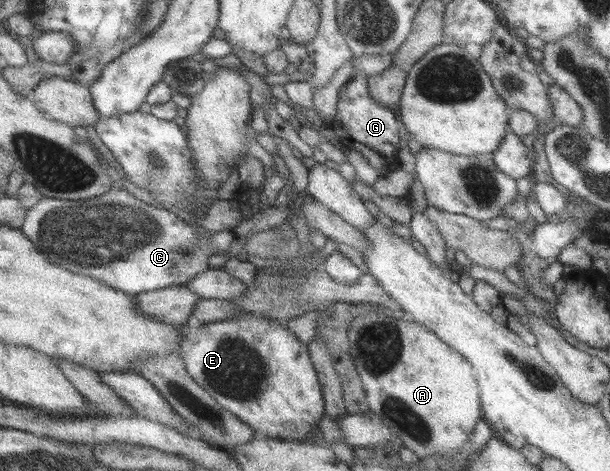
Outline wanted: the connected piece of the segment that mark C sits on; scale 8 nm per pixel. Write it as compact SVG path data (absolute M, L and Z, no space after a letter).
M113 189L104 196L93 199L63 200L44 197L27 214L27 223L23 230L55 264L61 264L63 268L69 268L71 272L83 276L93 276L117 291L137 295L176 285L188 285L200 272L213 268L209 264L209 256L217 255L215 248L229 250L233 241L238 238L233 230L214 233L212 246L199 247L197 233L201 232L201 228L187 224L165 206L147 204L127 190Z

